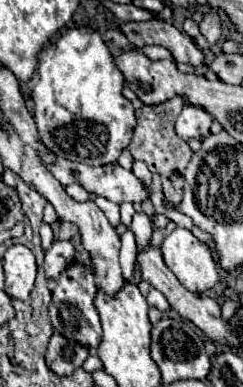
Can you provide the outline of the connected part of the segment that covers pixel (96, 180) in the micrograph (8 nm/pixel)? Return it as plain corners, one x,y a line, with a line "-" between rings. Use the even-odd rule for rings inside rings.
48,149
40,151
42,159
44,159
44,165
52,171
52,175
62,183
62,185
68,185
68,183
74,183
74,181
80,181
90,193
96,193
96,195
102,195
114,203
122,203
122,201
130,201
130,203
142,203
146,199
150,199
150,187
146,187
142,183
142,179
138,179
132,171
128,169
122,169
120,165
116,167
88,167
84,163
72,163
72,161
66,161
66,159
58,159
56,155
52,155

